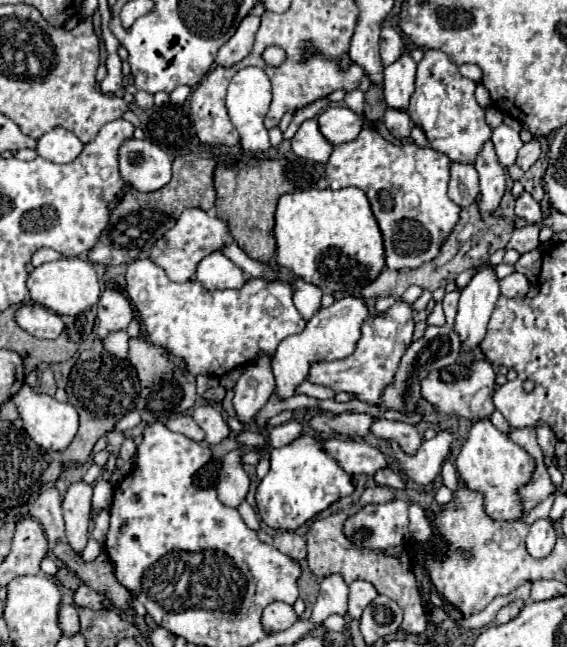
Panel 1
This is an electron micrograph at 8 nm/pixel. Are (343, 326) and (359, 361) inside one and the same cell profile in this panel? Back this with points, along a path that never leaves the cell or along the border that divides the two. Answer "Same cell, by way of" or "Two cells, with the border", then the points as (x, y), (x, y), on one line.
Two cells, with the border (308, 379), (311, 363), (331, 362), (332, 360), (341, 360), (352, 355), (352, 352), (356, 349), (357, 341), (361, 338), (362, 326), (371, 313)

